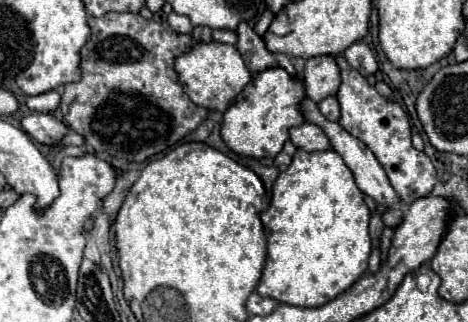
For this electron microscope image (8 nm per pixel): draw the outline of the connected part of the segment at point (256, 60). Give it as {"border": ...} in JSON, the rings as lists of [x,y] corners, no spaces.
{"border":[[[242,22],[236,32],[238,32],[236,48],[242,54],[242,58],[244,58],[250,72],[262,72],[266,68],[280,66],[280,68],[286,68],[290,74],[296,74],[290,58],[284,56],[284,54],[268,52],[262,38],[246,22]]]}

